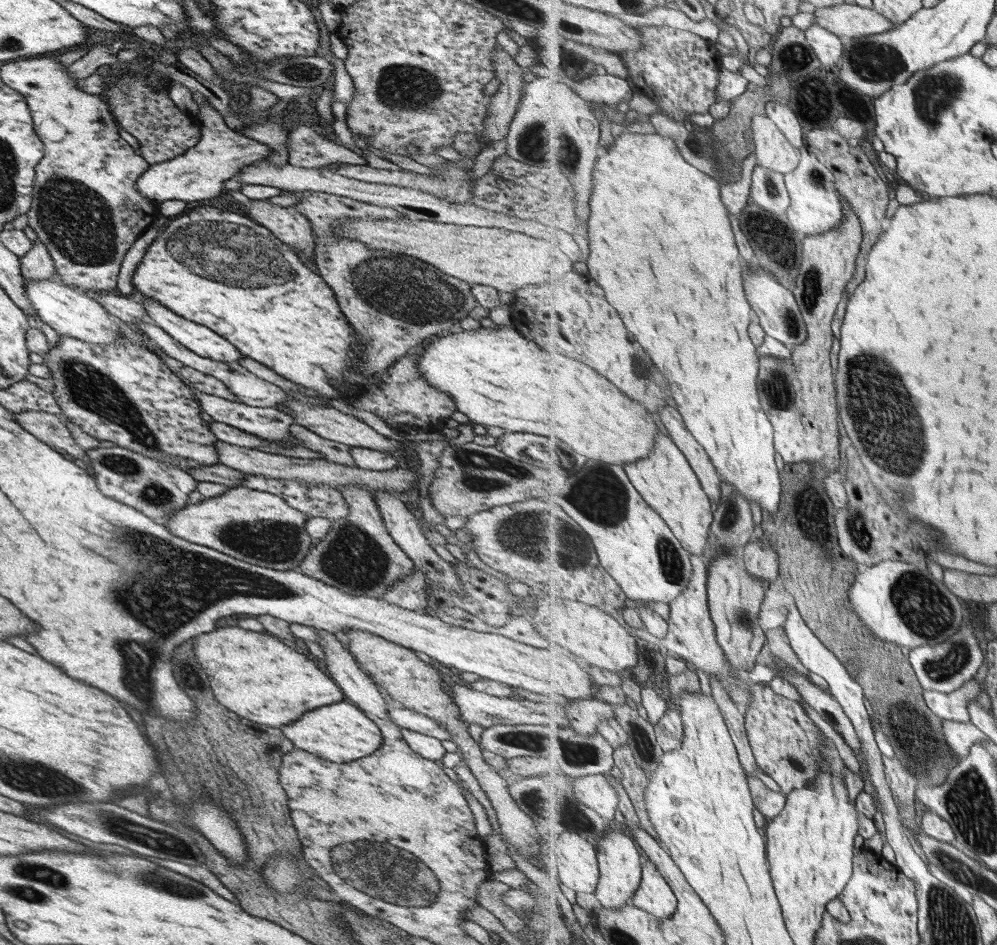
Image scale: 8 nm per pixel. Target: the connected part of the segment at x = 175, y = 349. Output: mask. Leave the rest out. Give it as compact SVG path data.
M137 321L134 325L134 329L149 339L151 338L151 340L157 344L159 350L164 352L169 358L175 358L175 360L181 362L183 366L198 370L203 374L208 374L220 380L230 390L230 393L238 398L239 402L247 406L259 408L275 407L288 400L288 393L282 391L281 388L275 386L273 383L267 382L262 378L257 378L257 376L251 374L246 368L239 366L237 363L219 362L210 358L203 358L191 352L188 348L185 348L185 346L177 342L174 338L171 338L164 330L161 330L161 328L155 326L153 323Z

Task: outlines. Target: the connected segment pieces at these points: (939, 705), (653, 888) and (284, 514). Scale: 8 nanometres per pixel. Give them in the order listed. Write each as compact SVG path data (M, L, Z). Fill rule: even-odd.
M967 681L955 692L944 693L937 690L924 691L928 706L942 719L967 722L970 720L968 702L981 694L981 682Z
M647 861L642 867L641 886L635 893L632 904L657 918L672 918L676 915L679 904L672 886L653 861Z
M239 486L228 488L224 494L215 498L202 499L201 502L195 504L189 502L183 509L179 509L179 511L175 511L171 516L168 516L163 526L172 535L183 540L218 550L221 554L239 559L249 565L279 571L297 569L301 559L312 547L310 536L305 532L304 527L307 516L298 512L295 508L287 506L281 498L277 498L269 492L259 491Z

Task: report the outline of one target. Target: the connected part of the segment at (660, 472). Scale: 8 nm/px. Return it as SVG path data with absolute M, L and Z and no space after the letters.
M659 434L649 457L627 463L623 468L642 498L662 515L682 545L691 554L705 555L709 549L710 528L714 521L713 504L678 444Z

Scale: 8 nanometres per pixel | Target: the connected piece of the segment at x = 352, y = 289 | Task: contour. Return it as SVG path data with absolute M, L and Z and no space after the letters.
M286 191L286 193L298 196L297 204L292 207L307 219L312 235L315 236L313 264L318 268L318 275L323 282L335 294L341 314L347 318L349 326L359 334L365 346L363 358L359 358L364 377L377 375L386 370L387 366L391 366L405 354L407 346L413 348L417 344L423 344L425 338L456 329L459 320L468 316L468 312L476 307L477 302L466 282L442 273L418 258L386 250L368 249L367 246L362 245L362 242L355 239L337 238L333 234L334 226L344 222L348 217L370 218L371 220L402 218L403 216L396 210L321 191Z

